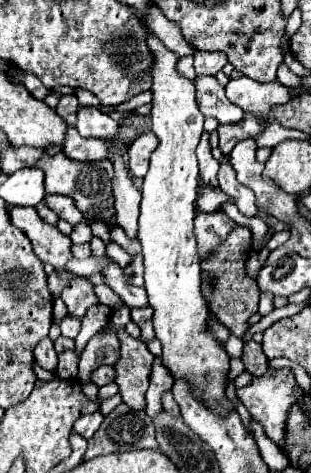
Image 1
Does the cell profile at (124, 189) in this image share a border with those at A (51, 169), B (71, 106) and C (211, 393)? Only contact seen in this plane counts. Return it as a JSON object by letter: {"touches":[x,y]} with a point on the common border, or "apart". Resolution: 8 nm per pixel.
{"A":{"touches":[113,183]},"B":"apart","C":{"touches":[139,214]}}

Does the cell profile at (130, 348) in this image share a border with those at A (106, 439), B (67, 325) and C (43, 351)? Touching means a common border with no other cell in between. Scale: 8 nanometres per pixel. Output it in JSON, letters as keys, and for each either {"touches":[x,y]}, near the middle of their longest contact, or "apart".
{"A":{"touches":[132,408]},"B":"apart","C":"apart"}

